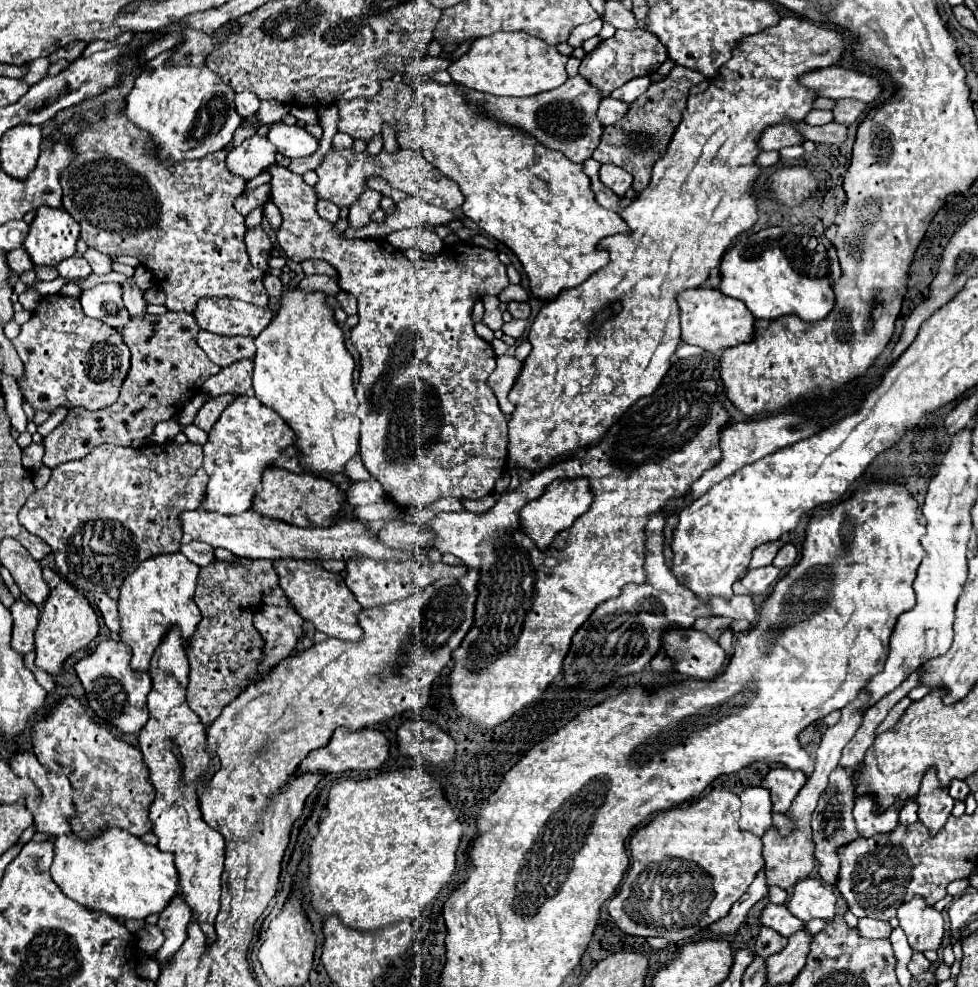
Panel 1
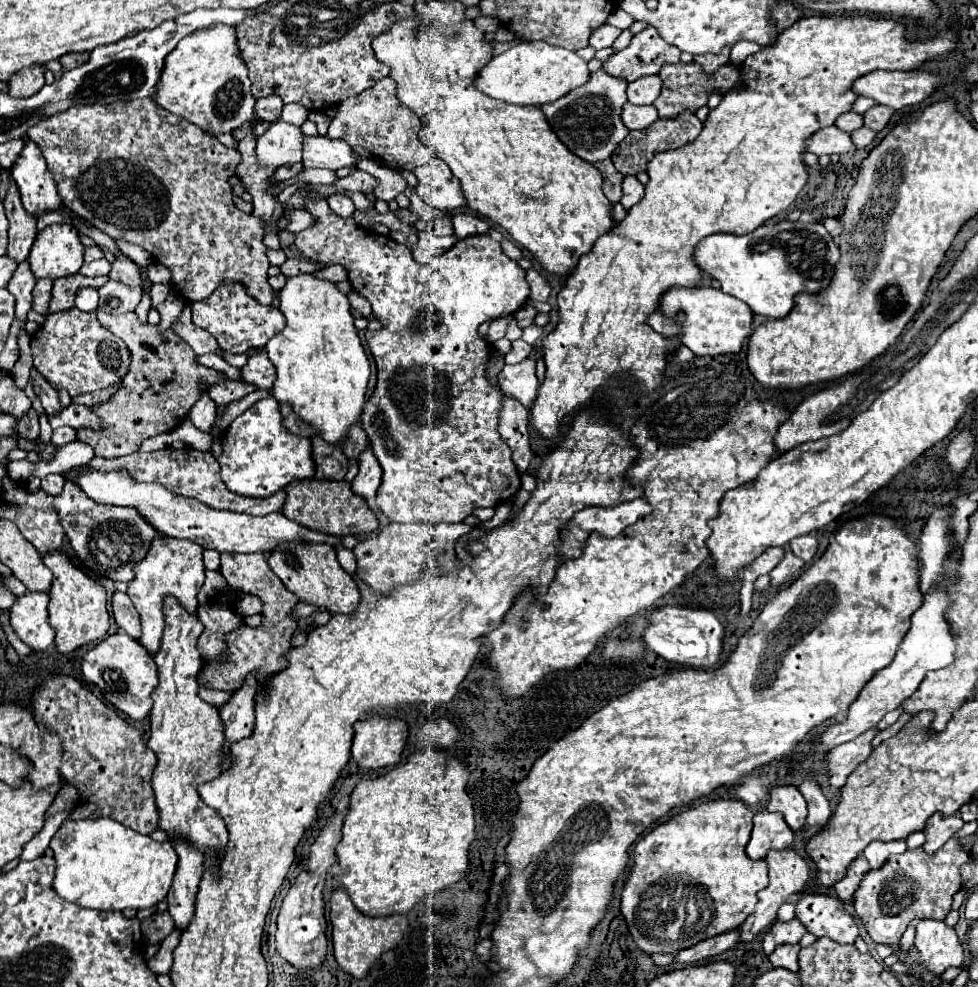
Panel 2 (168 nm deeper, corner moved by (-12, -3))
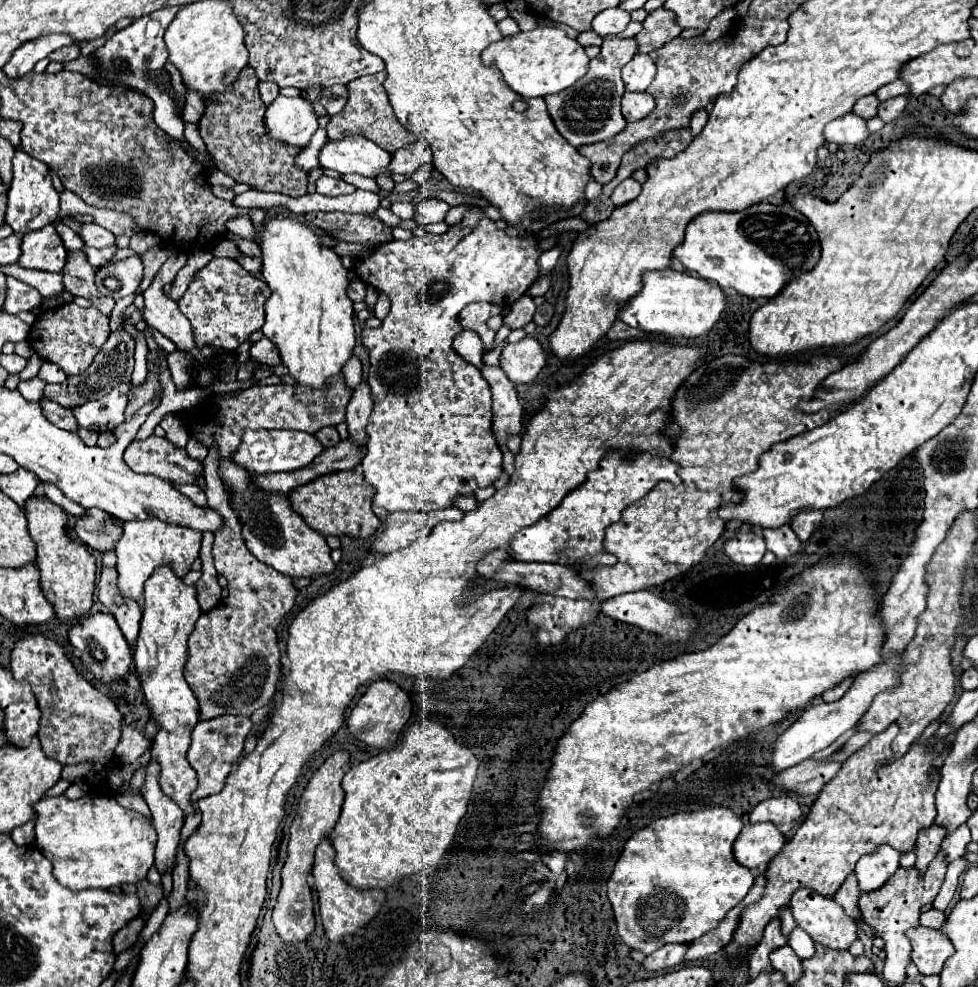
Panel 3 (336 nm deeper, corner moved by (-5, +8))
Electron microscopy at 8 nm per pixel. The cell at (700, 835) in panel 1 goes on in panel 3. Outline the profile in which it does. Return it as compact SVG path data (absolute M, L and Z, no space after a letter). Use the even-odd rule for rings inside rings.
M705 807L693 813L677 813L655 819L637 831L627 843L607 881L607 897L613 905L617 933L623 943L643 955L651 955L667 943L691 943L715 929L729 909L741 903L753 885L753 873L735 863L731 845L743 829L743 821L725 807Z

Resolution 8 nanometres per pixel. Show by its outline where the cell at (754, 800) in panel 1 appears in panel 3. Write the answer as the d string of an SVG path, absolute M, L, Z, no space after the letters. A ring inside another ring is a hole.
M753 823L745 825L739 837L733 843L735 861L747 869L757 869L759 865L767 865L773 855L779 853L785 839L779 835L775 825L771 823Z

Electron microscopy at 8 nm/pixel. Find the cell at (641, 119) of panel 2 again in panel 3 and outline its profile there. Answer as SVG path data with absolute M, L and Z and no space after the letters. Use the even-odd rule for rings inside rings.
M627 91L623 95L623 117L627 121L639 121L655 109L655 99L645 91Z

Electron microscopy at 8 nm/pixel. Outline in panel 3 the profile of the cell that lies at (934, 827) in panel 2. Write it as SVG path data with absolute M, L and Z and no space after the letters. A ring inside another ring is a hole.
M931 825L927 827L927 831L919 833L919 839L917 839L917 845L915 845L915 851L917 851L917 863L915 863L915 869L923 875L929 867L929 863L935 859L935 855L939 853L939 847L941 847L941 841L945 837L945 831L943 827L939 825Z

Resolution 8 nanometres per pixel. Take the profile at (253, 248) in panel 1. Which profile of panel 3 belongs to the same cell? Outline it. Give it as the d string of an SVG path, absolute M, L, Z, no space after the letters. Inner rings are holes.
M247 65L241 69L239 77L225 89L225 93L215 93L205 103L203 117L199 119L199 135L219 171L231 175L237 183L253 185L261 191L285 193L291 197L301 197L307 193L309 173L295 165L295 157L301 147L287 145L283 141L271 139L265 127L265 103L257 91L255 71Z

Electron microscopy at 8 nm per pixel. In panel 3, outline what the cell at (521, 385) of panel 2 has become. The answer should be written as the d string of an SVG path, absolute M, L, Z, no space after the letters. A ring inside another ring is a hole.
M523 337L517 343L505 345L501 351L501 369L513 383L529 383L545 367L549 353L535 337Z

